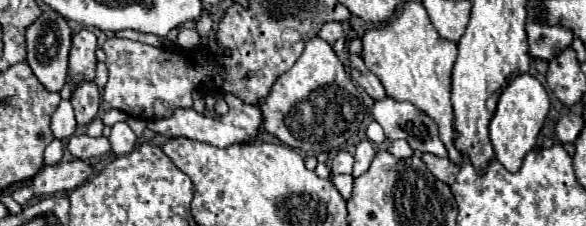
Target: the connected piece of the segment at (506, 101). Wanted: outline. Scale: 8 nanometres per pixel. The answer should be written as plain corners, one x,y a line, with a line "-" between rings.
520,74
510,80
510,84
502,90
496,112
488,124
490,142
494,148
496,160
508,170
518,172
522,166
522,158
534,148
538,132
546,120
546,114
550,110
550,98
542,82
530,74

